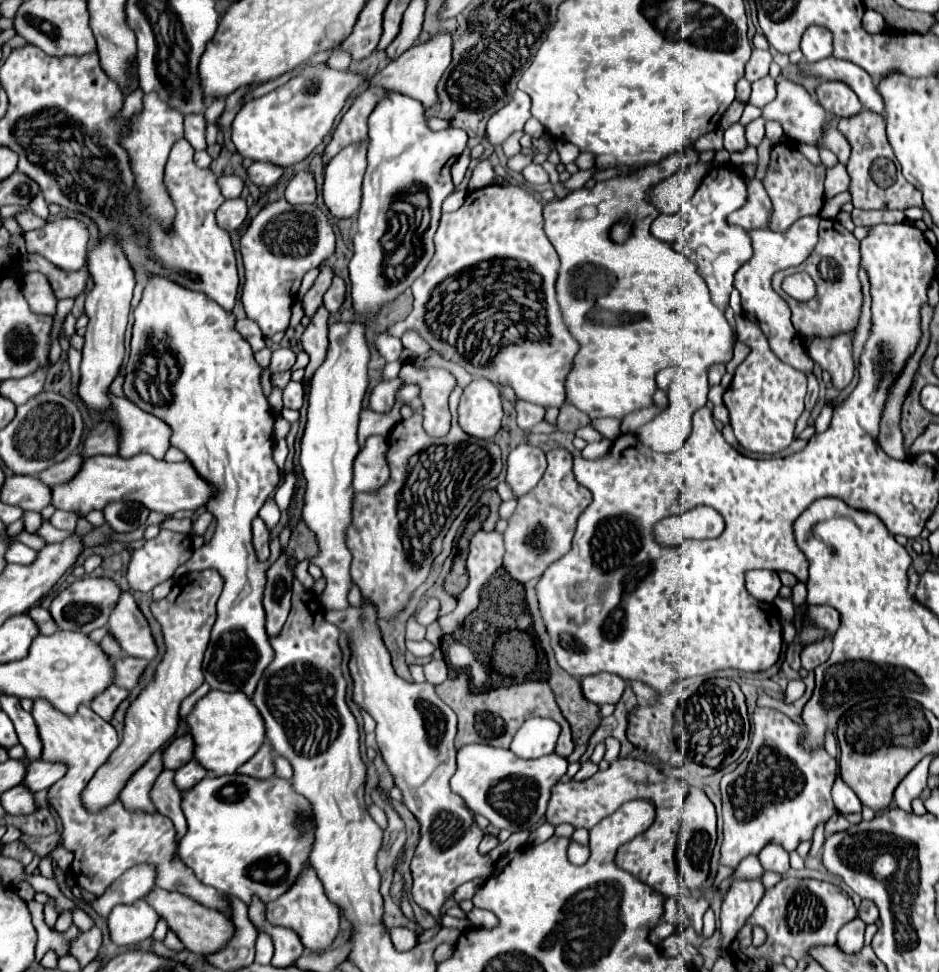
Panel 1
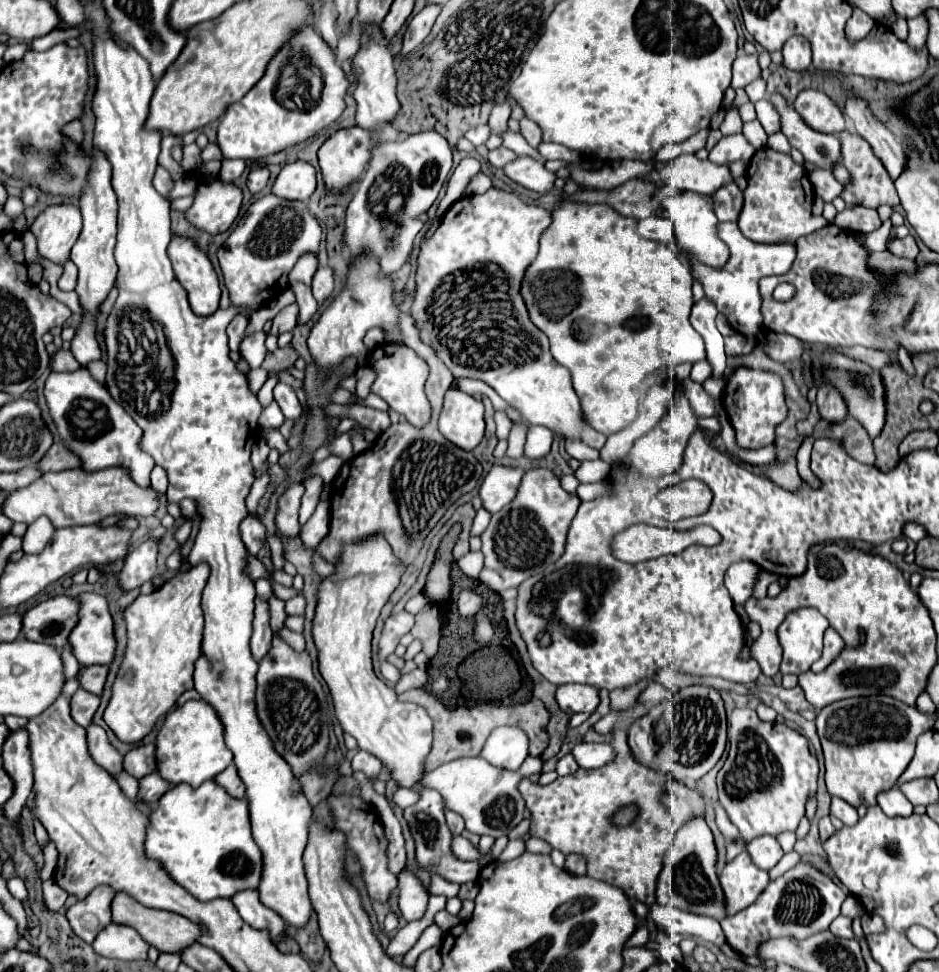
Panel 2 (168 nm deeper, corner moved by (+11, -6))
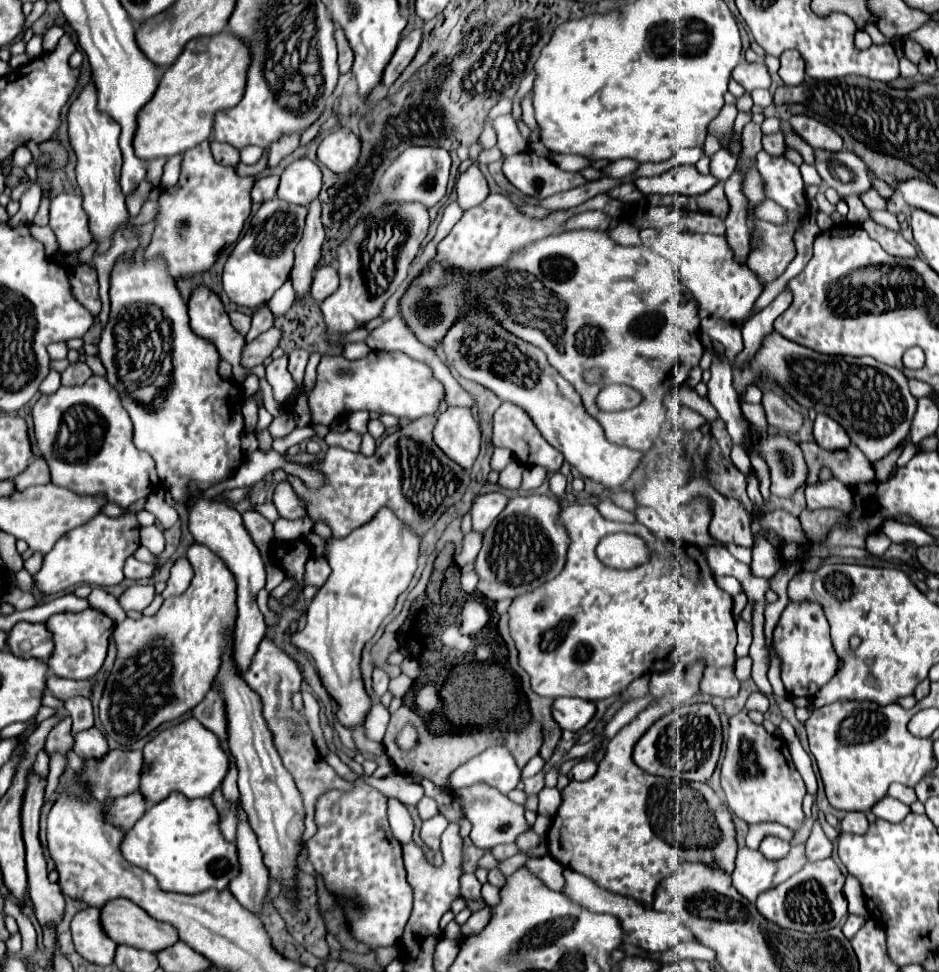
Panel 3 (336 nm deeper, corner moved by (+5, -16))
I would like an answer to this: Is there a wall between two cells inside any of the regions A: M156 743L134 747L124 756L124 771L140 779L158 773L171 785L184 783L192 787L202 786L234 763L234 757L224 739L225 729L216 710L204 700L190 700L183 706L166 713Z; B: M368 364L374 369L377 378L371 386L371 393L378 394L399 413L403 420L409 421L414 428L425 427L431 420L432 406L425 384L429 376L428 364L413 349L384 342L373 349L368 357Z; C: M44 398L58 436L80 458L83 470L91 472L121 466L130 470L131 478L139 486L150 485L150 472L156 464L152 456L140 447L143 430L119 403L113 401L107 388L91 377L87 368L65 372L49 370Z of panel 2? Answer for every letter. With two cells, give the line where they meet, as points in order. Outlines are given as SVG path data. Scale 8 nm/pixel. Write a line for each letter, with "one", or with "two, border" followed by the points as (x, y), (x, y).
A: two, border (156, 743), (155, 758), (156, 772)
B: one
C: one

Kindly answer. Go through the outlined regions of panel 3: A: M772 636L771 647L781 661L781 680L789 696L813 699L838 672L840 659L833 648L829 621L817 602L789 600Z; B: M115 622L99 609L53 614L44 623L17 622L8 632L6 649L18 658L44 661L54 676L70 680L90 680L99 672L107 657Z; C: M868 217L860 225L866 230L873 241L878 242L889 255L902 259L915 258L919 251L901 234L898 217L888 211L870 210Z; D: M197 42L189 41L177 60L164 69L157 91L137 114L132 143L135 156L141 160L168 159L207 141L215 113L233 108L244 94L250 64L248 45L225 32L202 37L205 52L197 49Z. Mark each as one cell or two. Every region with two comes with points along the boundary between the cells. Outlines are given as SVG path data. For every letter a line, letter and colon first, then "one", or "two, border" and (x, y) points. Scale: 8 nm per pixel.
A: one
B: two, border (44, 622), (53, 644), (46, 661)
C: two, border (870, 217), (878, 223), (899, 232)
D: one

